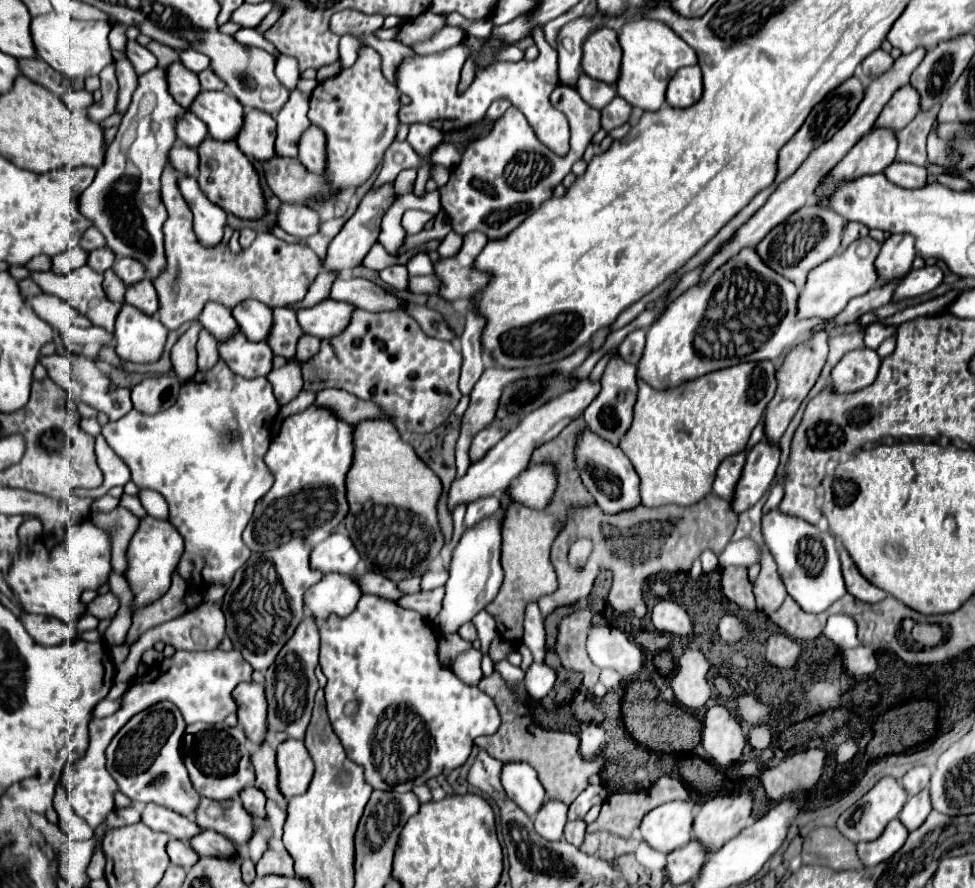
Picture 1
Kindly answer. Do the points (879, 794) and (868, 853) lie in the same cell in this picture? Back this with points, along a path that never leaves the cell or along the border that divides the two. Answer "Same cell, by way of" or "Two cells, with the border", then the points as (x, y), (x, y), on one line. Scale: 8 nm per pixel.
Two cells, with the border (856, 845), (859, 842), (877, 840), (885, 831), (887, 824), (891, 820), (898, 819)

